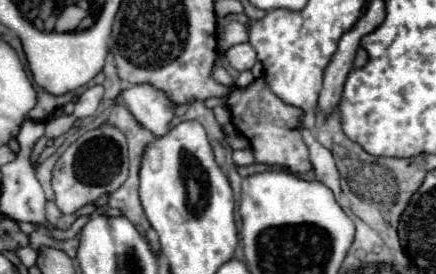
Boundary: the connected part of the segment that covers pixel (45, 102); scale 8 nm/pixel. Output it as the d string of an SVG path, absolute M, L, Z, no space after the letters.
M39 90L37 92L37 106L27 116L35 122L45 122L45 120L51 118L51 114L57 108L61 108L67 102L73 102L75 98L77 98L77 92L69 92L69 94L63 94L63 96L51 96L45 90Z

